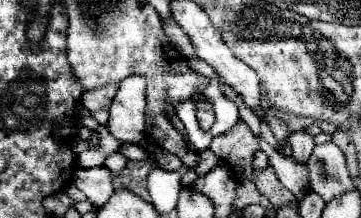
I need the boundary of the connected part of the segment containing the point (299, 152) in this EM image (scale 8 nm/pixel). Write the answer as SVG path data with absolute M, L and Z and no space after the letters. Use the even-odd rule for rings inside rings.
M299 130L299 132L293 132L289 140L291 140L291 148L293 148L291 158L299 164L305 164L313 150L313 136L309 136L305 130Z

